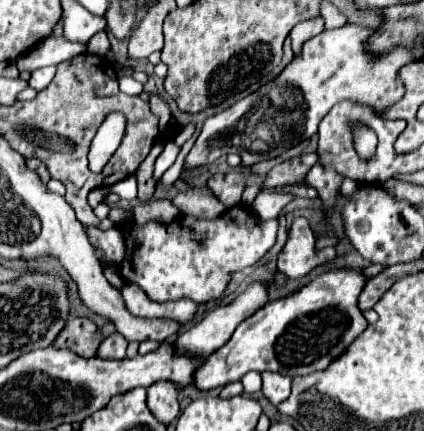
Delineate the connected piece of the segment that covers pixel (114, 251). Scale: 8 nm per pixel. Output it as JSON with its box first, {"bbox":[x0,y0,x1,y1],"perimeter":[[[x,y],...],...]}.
{"bbox":[87,227,125,267],"perimeter":[[[89,227],[87,235],[89,235],[89,241],[95,247],[103,249],[103,253],[105,253],[105,265],[117,267],[121,263],[123,253],[125,253],[125,245],[123,245],[119,229],[111,227],[107,231],[99,231],[97,227]]]}

